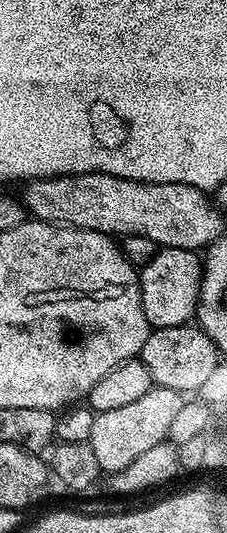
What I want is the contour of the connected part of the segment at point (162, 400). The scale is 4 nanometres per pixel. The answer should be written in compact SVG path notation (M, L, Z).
M155 386L134 404L117 408L114 412L96 414L90 444L101 470L110 472L125 468L133 464L133 460L137 460L141 452L149 452L149 448L168 441L172 421L176 419L177 412L180 412L184 403L185 398L180 391Z

